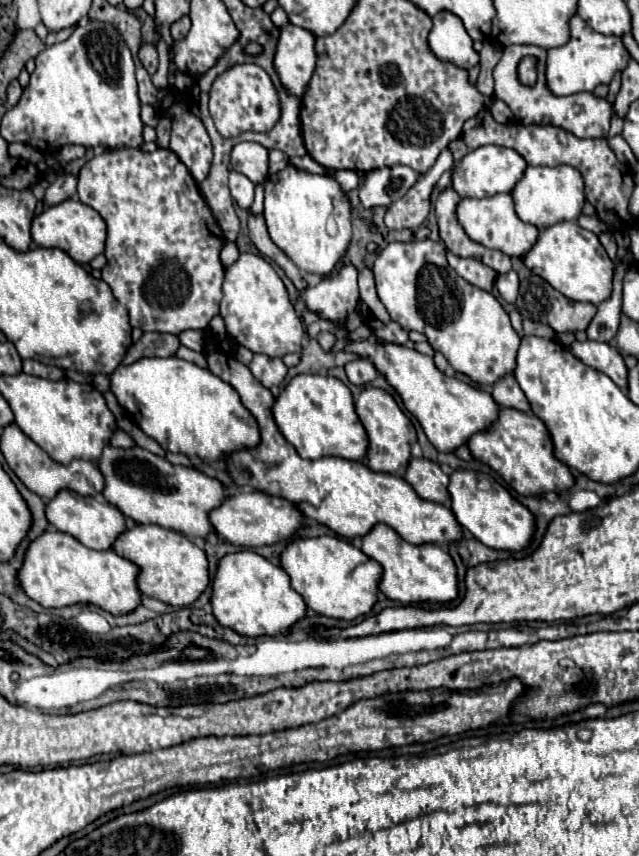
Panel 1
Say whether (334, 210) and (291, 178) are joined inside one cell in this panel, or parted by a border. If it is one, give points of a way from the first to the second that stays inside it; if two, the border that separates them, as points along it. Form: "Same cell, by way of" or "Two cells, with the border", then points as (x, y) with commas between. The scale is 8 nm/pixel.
Same cell, by way of (336, 210), (338, 195)

